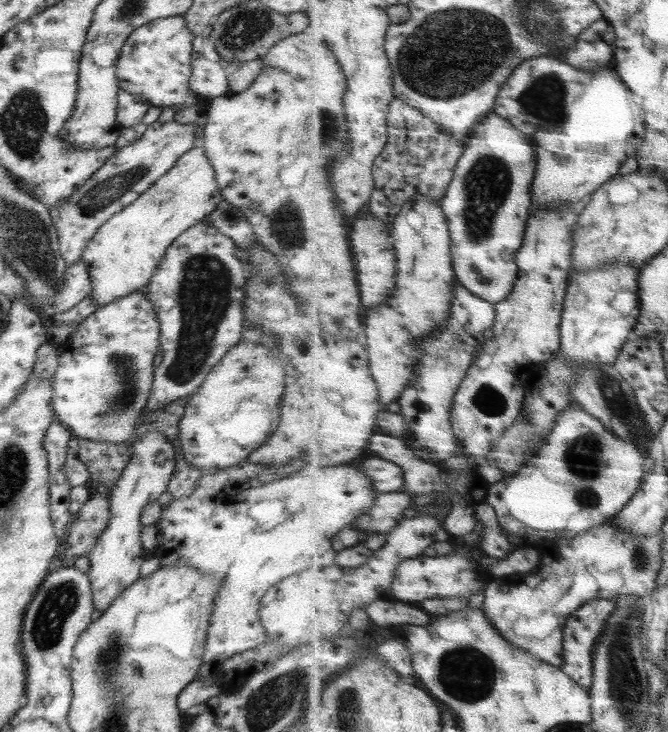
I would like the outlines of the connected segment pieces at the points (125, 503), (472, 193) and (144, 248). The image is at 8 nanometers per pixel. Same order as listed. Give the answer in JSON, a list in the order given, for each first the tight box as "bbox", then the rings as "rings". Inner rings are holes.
[{"bbox":[87,431,179,613],"rings":[[[160,431],[144,432],[144,435],[140,439],[135,440],[129,449],[130,462],[126,465],[126,468],[122,471],[122,475],[120,475],[120,478],[114,484],[114,488],[110,491],[110,518],[108,519],[108,524],[98,537],[96,548],[92,548],[87,556],[89,559],[87,575],[89,576],[92,589],[93,607],[96,610],[101,610],[102,613],[125,588],[134,584],[141,576],[140,565],[150,554],[143,549],[143,545],[141,544],[142,524],[140,513],[142,512],[142,507],[147,502],[156,501],[160,494],[168,491],[168,482],[170,482],[172,472],[174,472],[175,460],[176,457],[179,457],[179,451],[174,449],[174,445]]]},{"bbox":[443,112,539,304],"rings":[[[493,112],[486,119],[484,119],[478,128],[473,131],[467,142],[467,149],[465,156],[460,159],[459,166],[455,168],[455,179],[451,182],[451,187],[443,198],[444,215],[448,217],[451,225],[452,250],[455,264],[456,279],[463,284],[468,290],[471,290],[476,295],[484,297],[484,300],[490,300],[494,304],[506,301],[508,296],[515,290],[515,286],[519,282],[519,261],[518,256],[520,249],[524,246],[527,236],[527,228],[529,227],[529,220],[532,220],[532,210],[535,204],[532,183],[537,179],[537,168],[539,167],[539,152],[536,150],[537,139],[534,136],[529,136],[527,132],[520,130],[516,124],[512,124],[512,120],[504,118]]]},{"bbox":[80,141,222,307],"rings":[[[201,141],[192,150],[180,156],[176,164],[152,184],[152,188],[147,188],[132,204],[129,204],[130,206],[104,221],[104,224],[97,228],[95,235],[87,242],[80,261],[88,267],[92,287],[90,295],[100,307],[143,289],[152,274],[156,272],[157,264],[162,260],[166,249],[185,230],[199,223],[202,218],[210,215],[218,207],[222,195],[216,182],[213,166],[204,154],[200,143]],[[160,194],[164,194],[165,200],[159,200]]]}]

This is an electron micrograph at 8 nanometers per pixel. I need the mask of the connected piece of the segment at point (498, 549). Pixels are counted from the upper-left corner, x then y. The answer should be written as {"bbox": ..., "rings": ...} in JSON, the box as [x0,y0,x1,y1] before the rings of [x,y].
{"bbox":[477,502,515,559],"rings":[[[484,502],[477,508],[477,516],[485,524],[481,553],[496,559],[510,556],[515,551],[514,546],[511,538],[501,529],[496,509],[489,502]]]}

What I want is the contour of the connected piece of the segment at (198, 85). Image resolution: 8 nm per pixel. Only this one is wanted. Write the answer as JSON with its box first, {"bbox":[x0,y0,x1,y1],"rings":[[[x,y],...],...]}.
{"bbox":[189,57,229,98],"rings":[[[204,57],[193,58],[189,88],[208,98],[222,96],[229,89],[227,74],[219,64]]]}

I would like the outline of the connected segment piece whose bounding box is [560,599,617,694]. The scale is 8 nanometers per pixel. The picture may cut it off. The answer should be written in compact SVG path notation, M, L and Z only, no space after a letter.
M598 599L590 600L576 613L570 615L570 618L563 626L564 632L564 664L561 669L568 673L568 676L576 679L592 693L594 680L593 656L595 655L596 645L599 643L601 636L605 633L605 626L613 612L617 609L615 599Z

